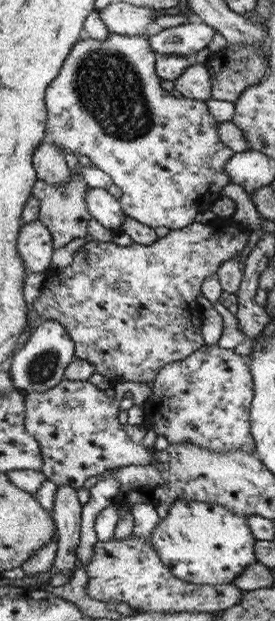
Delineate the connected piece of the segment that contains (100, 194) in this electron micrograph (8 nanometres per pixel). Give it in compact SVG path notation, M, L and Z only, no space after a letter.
M97 187L89 188L86 199L94 220L113 232L122 232L121 226L126 214L119 199L110 195L106 189Z

